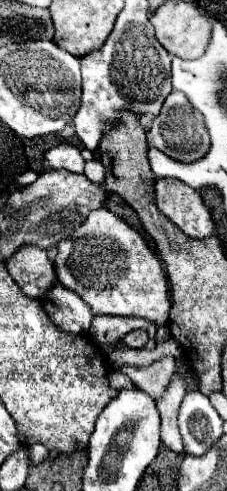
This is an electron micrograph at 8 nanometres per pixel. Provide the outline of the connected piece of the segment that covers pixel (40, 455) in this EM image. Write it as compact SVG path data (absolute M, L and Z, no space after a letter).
M36 444L36 446L32 446L32 448L30 448L29 451L30 466L38 465L47 458L48 458L48 448L46 448L46 446L40 446L40 444Z

